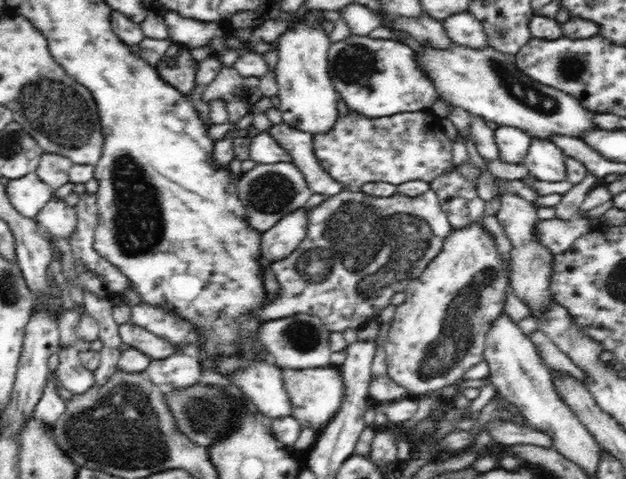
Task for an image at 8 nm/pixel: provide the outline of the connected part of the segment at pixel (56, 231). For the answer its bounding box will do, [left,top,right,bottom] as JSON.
[36,196,77,239]

